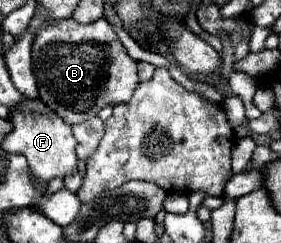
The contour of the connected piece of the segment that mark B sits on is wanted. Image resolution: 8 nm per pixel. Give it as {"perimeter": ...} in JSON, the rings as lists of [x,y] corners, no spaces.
{"perimeter":[[[72,17],[44,23],[32,41],[32,65],[40,99],[70,127],[96,117],[106,105],[130,101],[136,85],[136,61],[130,59],[106,19],[80,25]]]}

